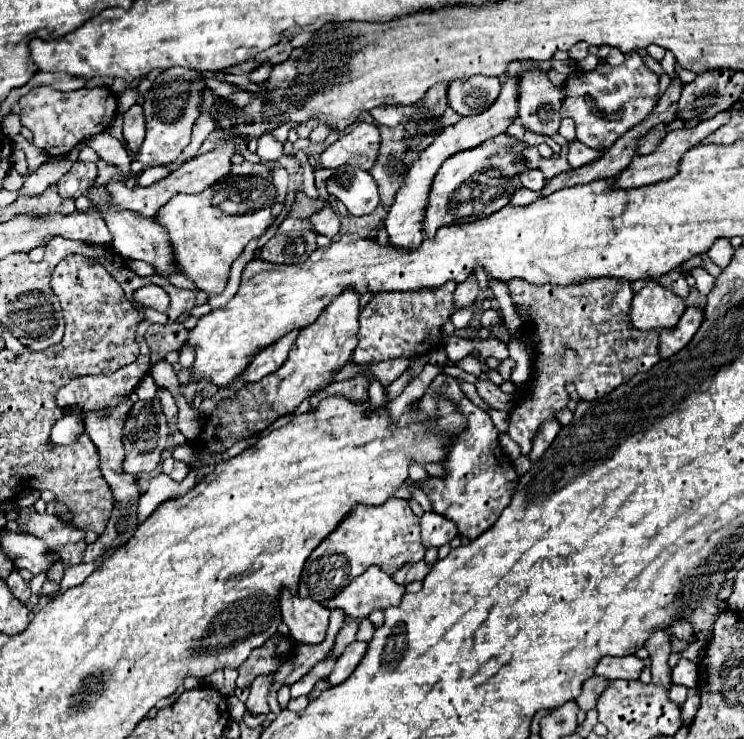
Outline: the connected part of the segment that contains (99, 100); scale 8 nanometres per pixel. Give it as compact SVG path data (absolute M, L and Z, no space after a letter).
M105 86L81 88L75 92L59 92L53 88L35 88L19 100L21 122L33 132L33 144L45 150L49 156L65 156L75 144L105 132L117 110L117 98Z

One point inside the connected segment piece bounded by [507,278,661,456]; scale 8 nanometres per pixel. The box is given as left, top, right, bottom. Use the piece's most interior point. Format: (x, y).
(591, 316)

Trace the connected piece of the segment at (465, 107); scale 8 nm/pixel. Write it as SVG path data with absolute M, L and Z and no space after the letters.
M471 76L455 80L447 90L449 106L461 116L479 114L495 102L495 98L499 96L499 88L501 82L493 76Z

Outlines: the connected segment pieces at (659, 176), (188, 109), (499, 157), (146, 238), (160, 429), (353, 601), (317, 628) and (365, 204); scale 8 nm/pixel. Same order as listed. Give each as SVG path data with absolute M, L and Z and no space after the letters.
M719 112L717 116L713 116L711 120L705 120L705 122L699 122L695 128L687 130L687 128L681 128L681 130L673 130L673 132L667 132L667 136L657 144L655 152L647 154L647 156L635 156L629 166L613 180L613 186L611 188L621 188L621 190L629 190L629 188L639 188L639 186L645 186L645 184L653 184L653 182L659 182L659 180L667 180L671 176L675 176L677 172L677 164L679 160L683 158L683 152L687 152L689 148L697 146L705 136L709 136L711 132L715 132L719 126L727 124L727 112Z
M173 66L161 72L155 80L151 90L145 96L143 110L145 110L145 140L141 150L137 152L137 160L145 166L165 166L175 162L181 150L191 140L191 128L197 122L203 110L203 94L205 94L205 78L199 76L199 70Z
M499 134L477 148L463 150L447 158L437 170L431 184L425 218L423 218L425 236L431 238L441 226L485 218L491 212L497 212L499 208L507 206L515 188L521 186L519 178L515 178L517 170L511 168L511 162L515 160L515 156L521 156L523 146L525 146L523 142L507 134Z
M91 186L85 196L101 212L109 232L113 234L113 240L115 240L113 250L117 254L121 254L123 258L129 258L129 260L145 260L145 262L153 264L159 274L175 272L175 264L171 264L171 246L167 244L167 232L163 232L163 228L159 228L159 224L155 224L153 218L145 218L131 210L117 210L111 204L111 196L107 194L105 186Z
M159 398L135 402L123 426L123 448L125 448L123 470L129 474L143 474L143 472L155 470L159 456L167 444L167 436L169 436L169 428L167 428L167 420L165 420Z
M379 566L367 568L361 576L351 580L339 596L327 602L327 608L341 608L351 618L367 618L373 610L385 610L389 606L401 604L405 586L397 584Z
M289 590L279 594L281 618L299 644L319 644L329 624L329 610L311 598L301 598Z
M335 168L327 180L327 192L341 200L351 216L371 214L379 204L379 188L373 176L361 168Z

